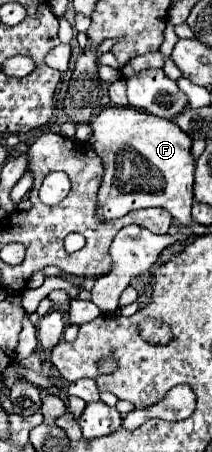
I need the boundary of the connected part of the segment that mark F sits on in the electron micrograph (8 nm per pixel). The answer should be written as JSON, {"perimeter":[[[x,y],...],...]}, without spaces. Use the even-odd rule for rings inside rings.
{"perimeter":[[[106,106],[92,124],[94,150],[106,168],[98,192],[98,214],[112,220],[130,210],[162,206],[182,226],[192,226],[190,206],[194,200],[194,158],[190,154],[192,138],[172,120],[156,118],[130,106]]]}

